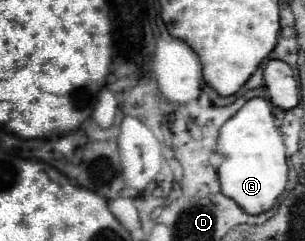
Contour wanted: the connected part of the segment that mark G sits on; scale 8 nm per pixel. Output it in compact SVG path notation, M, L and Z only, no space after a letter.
M250 98L220 128L216 152L224 156L224 162L218 168L220 188L224 196L230 196L248 214L266 212L276 204L278 196L286 188L288 164L282 134L274 122L272 108L264 98Z

